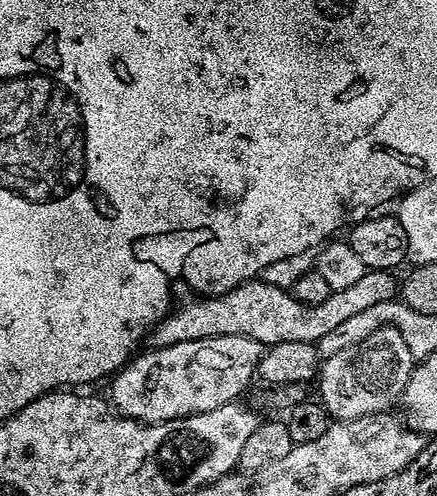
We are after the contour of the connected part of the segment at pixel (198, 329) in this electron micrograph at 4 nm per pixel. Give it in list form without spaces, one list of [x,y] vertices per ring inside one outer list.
[[[366,270],[359,284],[351,284],[351,288],[332,291],[314,306],[300,302],[284,286],[250,280],[241,282],[222,294],[201,296],[196,299],[198,302],[189,302],[178,310],[176,307],[148,331],[147,342],[149,338],[148,345],[156,348],[181,344],[187,340],[222,338],[225,334],[230,334],[247,336],[266,347],[274,346],[276,342],[317,344],[321,337],[326,336],[327,332],[331,331],[331,328],[336,328],[340,322],[348,320],[358,312],[367,312],[367,308],[375,308],[375,304],[394,301],[398,294],[398,275],[387,270]]]

